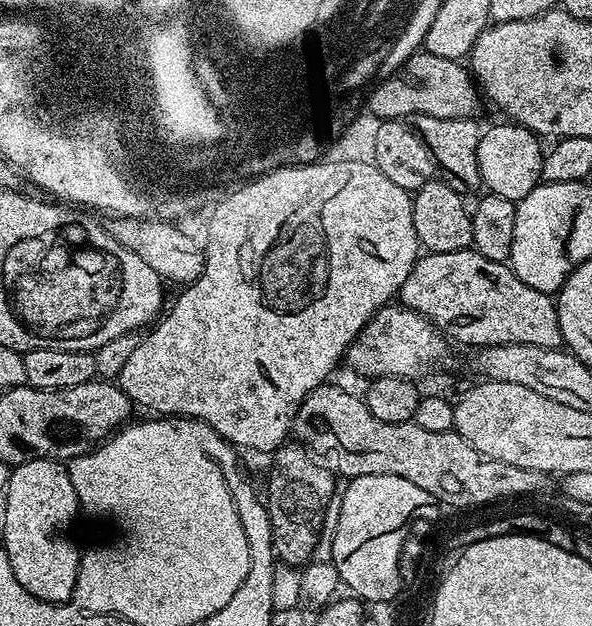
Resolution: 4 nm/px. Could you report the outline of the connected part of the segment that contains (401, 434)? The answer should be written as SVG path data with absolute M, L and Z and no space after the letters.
M333 382L321 384L315 390L311 390L311 394L307 394L301 401L301 408L297 411L297 415L293 418L292 435L298 436L300 443L318 461L323 462L324 467L338 477L352 478L354 476L366 476L367 474L400 474L407 476L411 480L416 480L417 484L425 486L425 480L431 480L431 470L439 468L435 472L443 474L443 466L451 468L451 466L459 466L465 464L467 472L469 472L469 480L467 486L463 489L464 495L473 500L476 505L480 505L482 499L490 499L496 495L508 492L521 492L521 489L533 488L537 481L543 478L542 473L532 472L526 468L519 466L511 466L507 462L499 462L487 458L483 454L479 454L479 450L475 450L475 446L471 446L471 442L467 442L460 436L456 430L451 432L436 432L435 430L423 430L423 426L415 423L392 424L391 422L379 422L379 418L375 418L375 414L371 414L371 410L365 408L364 399L360 395L357 396L353 392L348 392L345 388L336 388Z

